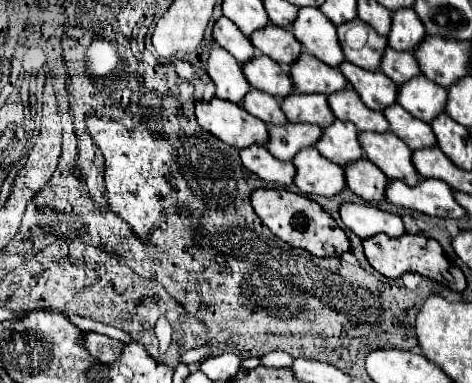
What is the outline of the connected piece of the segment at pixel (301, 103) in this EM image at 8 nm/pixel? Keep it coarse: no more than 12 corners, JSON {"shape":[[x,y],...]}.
{"shape":[[288,94],[280,108],[288,122],[328,128],[334,118],[326,96]]}

